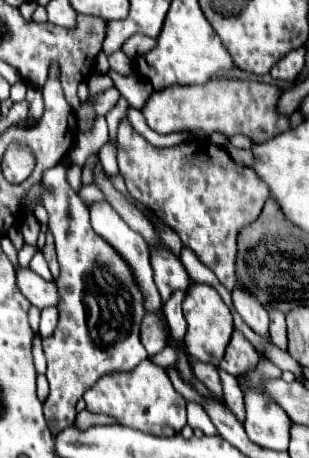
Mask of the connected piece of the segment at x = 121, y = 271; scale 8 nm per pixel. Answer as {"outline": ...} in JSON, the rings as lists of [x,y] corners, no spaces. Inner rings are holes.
{"outline":[[[63,161],[53,168],[47,169],[41,177],[41,185],[45,193],[39,195],[37,203],[47,209],[49,215],[48,228],[55,237],[55,247],[59,255],[61,273],[55,279],[57,293],[59,293],[59,325],[49,339],[43,339],[43,349],[47,357],[47,377],[49,377],[49,397],[45,399],[45,419],[53,435],[71,427],[75,421],[75,405],[83,397],[87,389],[91,389],[103,375],[117,373],[117,371],[133,371],[143,359],[147,359],[145,347],[139,339],[139,325],[145,315],[141,309],[141,293],[133,285],[133,277],[125,261],[117,257],[117,251],[111,245],[105,245],[101,237],[97,237],[91,229],[89,206],[79,201],[79,195],[67,183],[67,169],[71,167],[69,161]]]}

